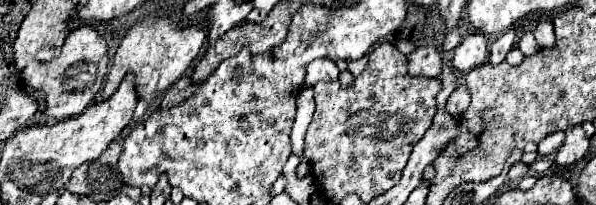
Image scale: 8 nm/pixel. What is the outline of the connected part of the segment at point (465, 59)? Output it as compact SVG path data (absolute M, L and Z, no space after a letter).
M474 33L474 35L468 35L454 49L452 65L458 71L472 71L472 67L482 65L486 61L486 57L488 57L488 41L484 35Z

